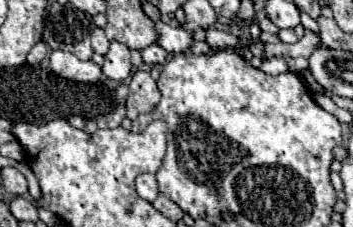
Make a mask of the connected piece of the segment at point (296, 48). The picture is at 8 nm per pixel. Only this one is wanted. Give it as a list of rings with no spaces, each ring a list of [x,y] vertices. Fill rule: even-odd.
[[[305,30],[305,36],[295,44],[283,44],[283,42],[265,44],[263,54],[267,58],[283,56],[287,60],[291,72],[297,72],[297,70],[305,70],[309,66],[309,54],[313,54],[313,50],[317,50],[317,46],[319,46],[319,36],[311,30]]]

